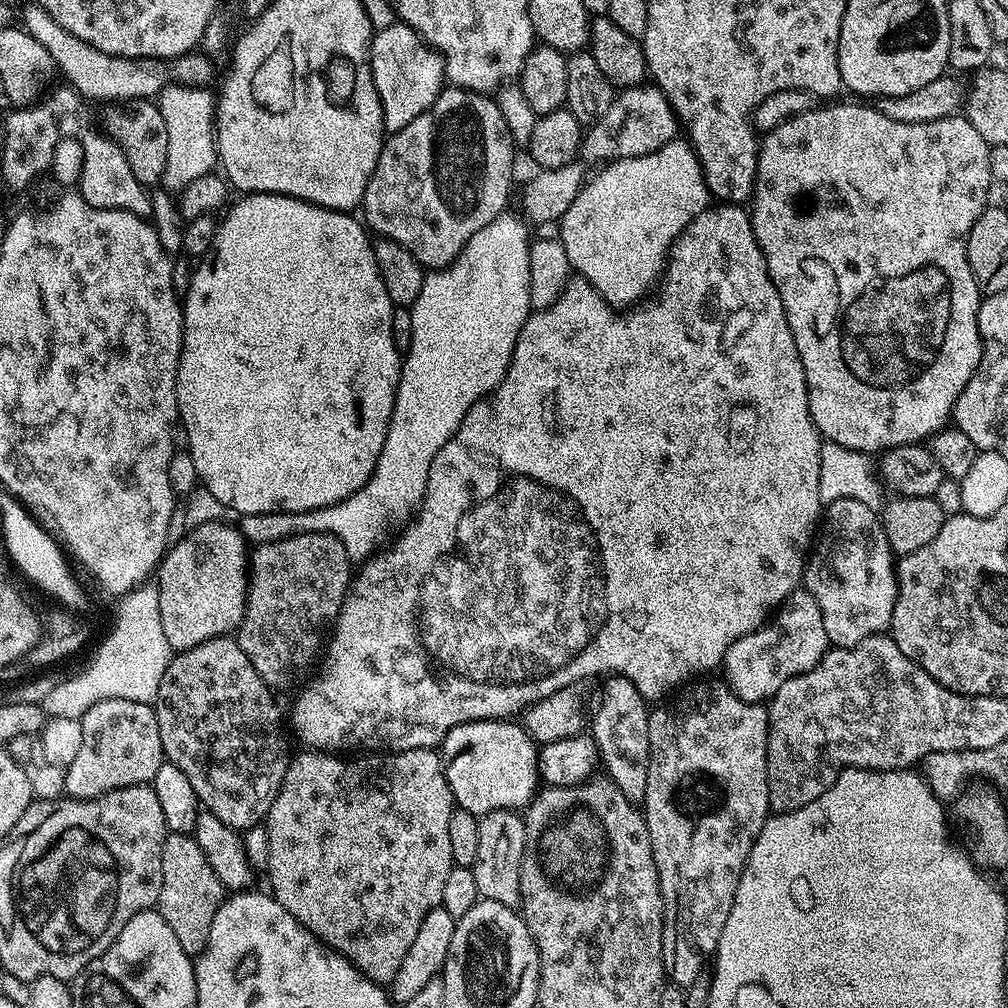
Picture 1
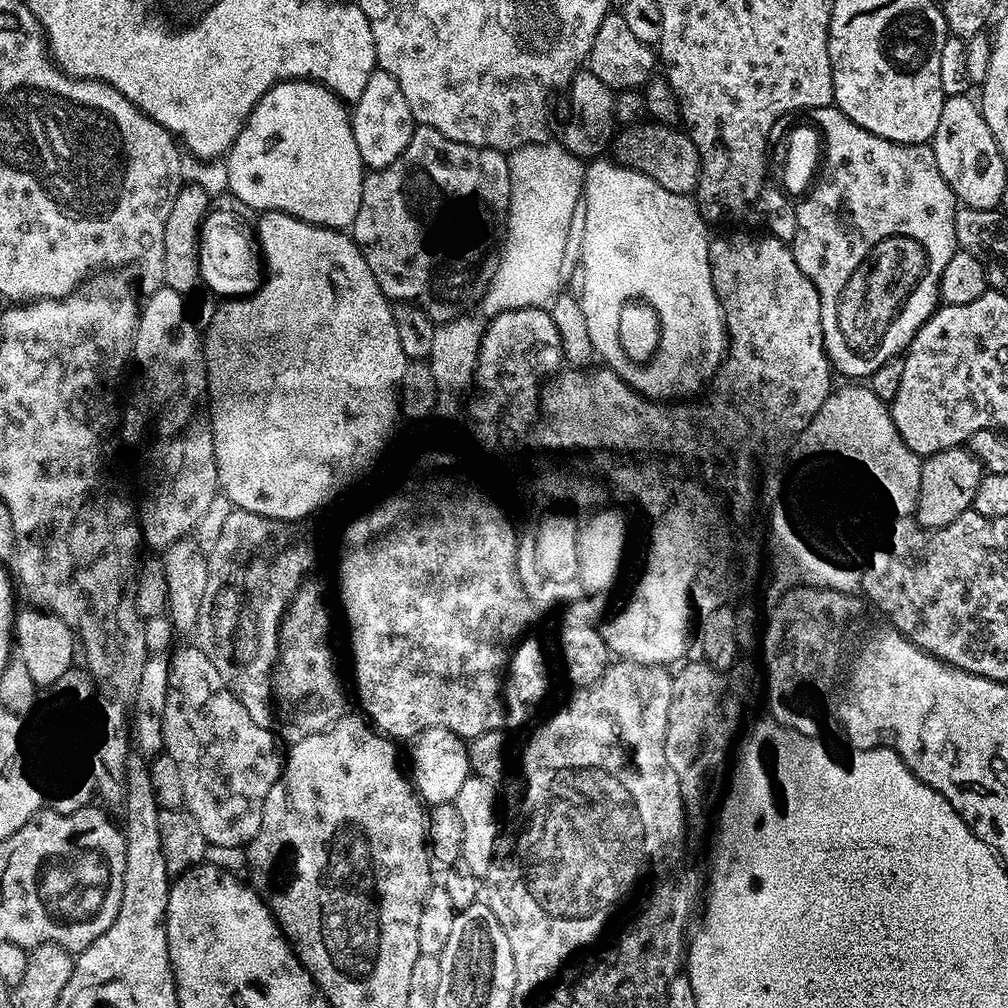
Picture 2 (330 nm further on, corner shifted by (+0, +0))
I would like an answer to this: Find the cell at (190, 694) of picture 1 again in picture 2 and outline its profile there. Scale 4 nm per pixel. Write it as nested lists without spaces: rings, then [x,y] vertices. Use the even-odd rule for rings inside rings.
[[[198,646],[192,648],[180,648],[176,653],[173,651],[168,665],[168,689],[166,690],[166,710],[162,714],[162,730],[164,731],[163,751],[170,758],[174,758],[174,766],[178,766],[178,778],[182,778],[182,790],[184,791],[183,807],[198,822],[198,830],[202,830],[205,845],[214,846],[238,846],[244,848],[258,834],[258,826],[262,826],[262,806],[266,802],[266,794],[270,794],[270,786],[280,777],[282,771],[282,748],[276,741],[275,731],[272,728],[263,728],[250,718],[246,706],[226,686],[222,674],[218,674],[218,666],[210,662],[207,654]]]

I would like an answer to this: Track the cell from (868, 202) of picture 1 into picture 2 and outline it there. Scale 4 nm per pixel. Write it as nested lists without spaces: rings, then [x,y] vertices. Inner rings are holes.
[[[835,106],[811,109],[810,120],[811,123],[818,125],[824,134],[822,167],[810,191],[801,199],[805,200],[795,205],[798,226],[796,238],[791,241],[790,247],[798,266],[810,278],[810,282],[814,282],[818,290],[822,310],[824,348],[828,351],[828,359],[831,360],[833,369],[839,375],[841,372],[844,376],[871,378],[878,369],[897,359],[911,345],[920,327],[932,317],[933,312],[941,303],[942,270],[946,270],[946,262],[950,262],[950,258],[954,258],[954,254],[958,251],[956,242],[958,201],[946,182],[946,178],[942,176],[942,170],[938,168],[938,158],[934,156],[934,150],[928,144],[899,144],[893,140],[878,138],[878,134],[870,134],[870,130],[862,130],[858,122],[851,120],[846,113]]]

